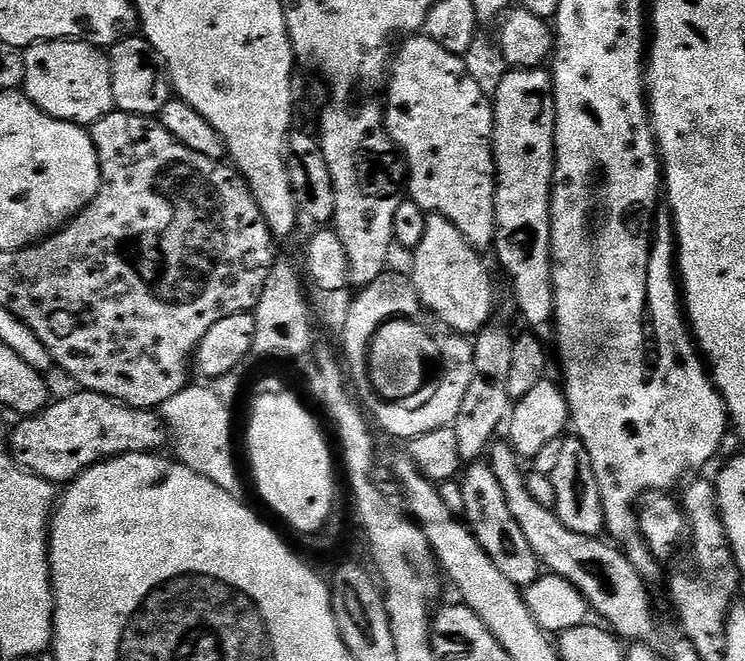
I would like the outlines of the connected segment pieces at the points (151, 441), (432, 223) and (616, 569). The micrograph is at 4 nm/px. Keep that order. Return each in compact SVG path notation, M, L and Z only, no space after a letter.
M76 390L73 396L65 400L49 403L39 416L30 416L19 421L20 425L10 432L10 451L16 463L25 472L32 472L36 476L49 480L57 486L67 485L77 476L99 464L105 458L125 456L131 452L155 453L166 444L166 425L155 411L147 408L129 408L115 400L87 390Z
M428 216L426 234L411 253L410 279L416 297L445 328L461 334L475 334L489 327L496 308L496 288L479 251L444 216Z
M503 443L491 445L486 463L494 470L494 478L498 478L502 485L502 494L506 494L506 506L510 506L514 522L518 522L522 534L526 534L526 542L530 542L530 550L534 550L541 565L549 573L560 575L566 582L572 583L584 596L591 611L596 616L600 615L599 619L621 641L651 641L656 632L656 608L652 605L649 581L634 570L628 557L615 543L600 536L578 534L563 524L553 509L539 505L530 495L525 469L520 469L521 457L516 455L511 443Z

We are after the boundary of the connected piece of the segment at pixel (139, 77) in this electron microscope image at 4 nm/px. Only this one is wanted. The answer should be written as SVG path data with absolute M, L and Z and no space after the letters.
M140 34L126 36L111 45L107 58L116 108L139 116L159 117L166 102L173 99L174 89L172 79L168 77L168 67L152 43Z

